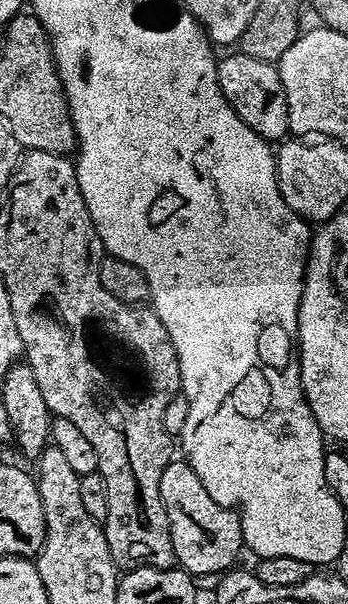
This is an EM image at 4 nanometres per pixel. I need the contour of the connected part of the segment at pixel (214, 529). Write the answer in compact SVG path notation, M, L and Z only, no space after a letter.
M180 457L173 458L172 462L166 465L166 469L162 469L160 496L170 525L170 541L174 545L176 563L193 577L201 577L200 575L216 577L229 570L238 551L244 546L239 510L218 505L218 501L214 501L214 497L206 493L206 488L202 486L202 477L198 477L198 473L194 473L192 466Z

